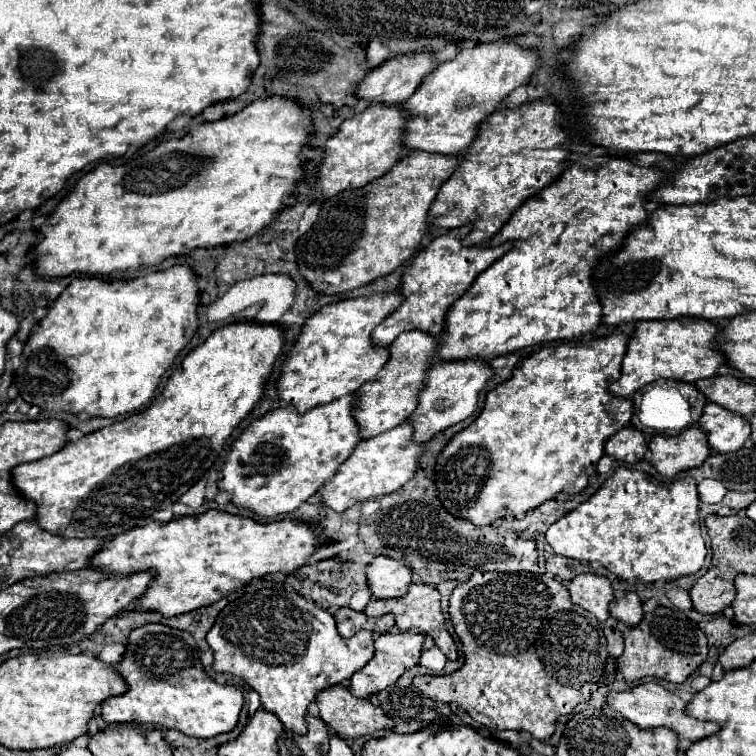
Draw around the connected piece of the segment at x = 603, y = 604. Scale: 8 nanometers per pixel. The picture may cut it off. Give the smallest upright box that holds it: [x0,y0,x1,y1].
[569,574,613,620]

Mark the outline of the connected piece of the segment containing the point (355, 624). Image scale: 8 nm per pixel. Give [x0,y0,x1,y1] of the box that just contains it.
[335,608,373,638]

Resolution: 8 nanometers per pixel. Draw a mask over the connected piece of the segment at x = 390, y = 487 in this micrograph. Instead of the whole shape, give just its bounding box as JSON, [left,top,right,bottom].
[319,422,425,512]

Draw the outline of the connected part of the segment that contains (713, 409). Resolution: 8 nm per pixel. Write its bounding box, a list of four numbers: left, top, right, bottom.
[699,402,751,454]

